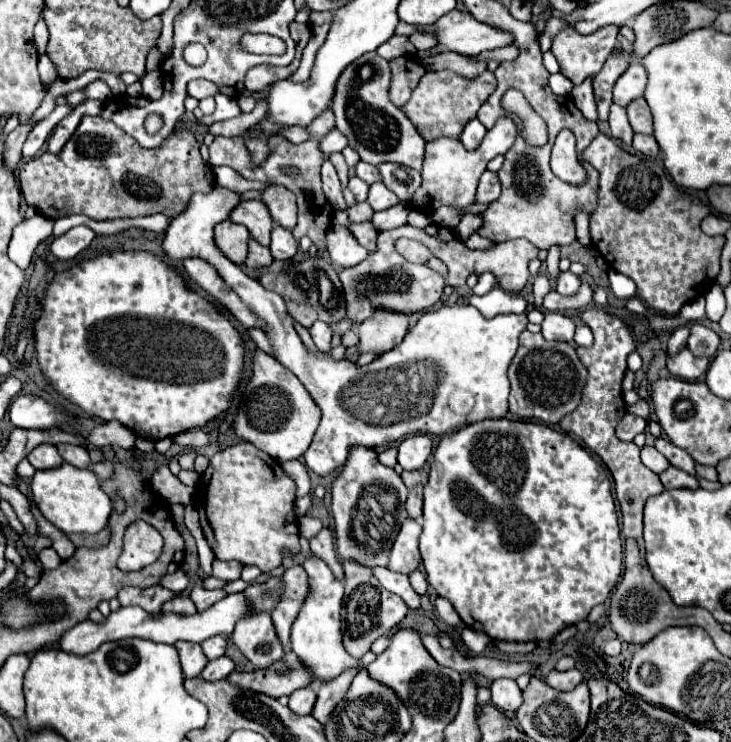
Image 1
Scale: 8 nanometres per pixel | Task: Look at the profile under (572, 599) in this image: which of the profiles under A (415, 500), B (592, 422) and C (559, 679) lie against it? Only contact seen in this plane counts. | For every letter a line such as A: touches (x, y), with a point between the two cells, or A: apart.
A: touches (422, 502)
B: touches (611, 479)
C: apart

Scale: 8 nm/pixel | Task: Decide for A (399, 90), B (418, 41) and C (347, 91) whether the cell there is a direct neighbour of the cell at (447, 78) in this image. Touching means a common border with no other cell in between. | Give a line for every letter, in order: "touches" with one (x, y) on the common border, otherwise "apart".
A: touches (413, 90)
B: apart
C: touches (413, 125)

